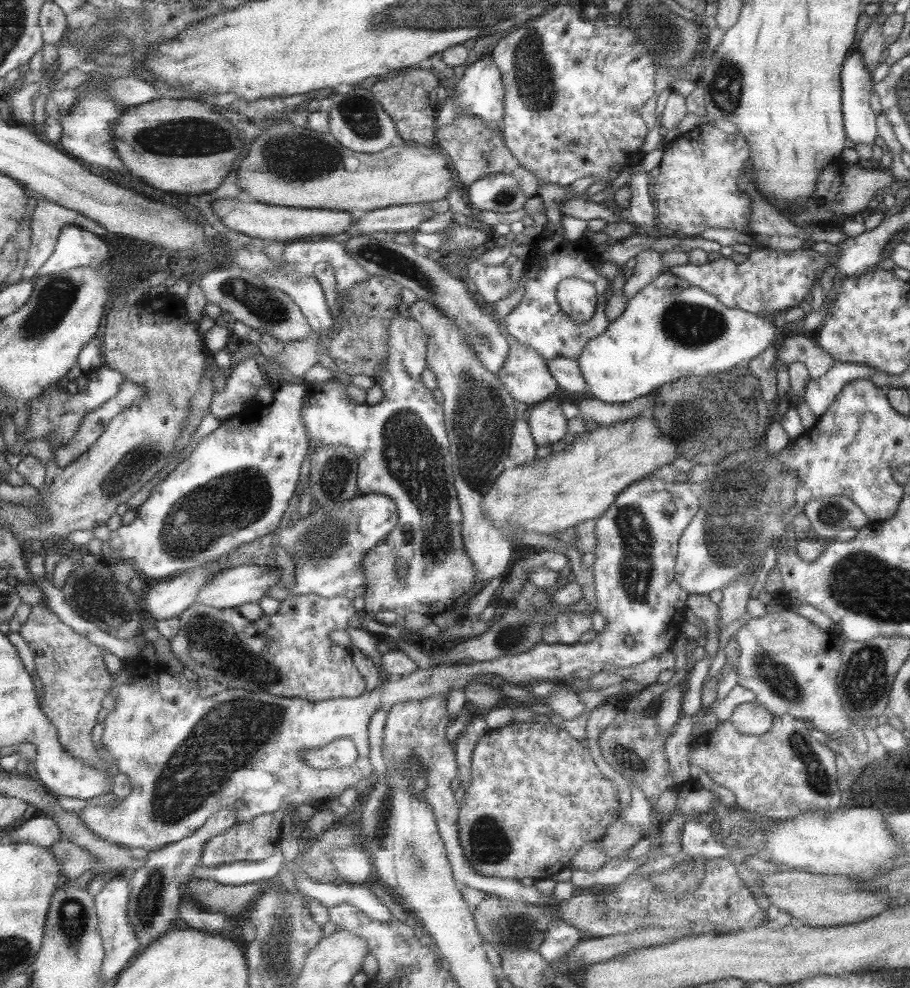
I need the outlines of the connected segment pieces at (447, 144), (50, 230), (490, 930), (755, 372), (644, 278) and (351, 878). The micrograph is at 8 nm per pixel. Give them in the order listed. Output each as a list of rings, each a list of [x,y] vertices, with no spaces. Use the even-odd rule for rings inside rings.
[[[463,113],[451,123],[436,131],[438,147],[450,158],[452,170],[457,174],[457,180],[462,187],[476,183],[485,175],[507,173],[520,186],[525,198],[536,196],[538,181],[532,172],[521,168],[515,157],[508,151],[499,130],[500,123],[485,122],[478,116]]]
[[[37,198],[37,201],[38,205],[34,210],[33,220],[31,221],[31,245],[27,261],[21,272],[23,281],[38,278],[39,270],[55,251],[61,231],[68,225],[79,225],[103,238],[109,233],[103,226],[75,210],[57,205],[55,202],[49,202],[45,198]]]
[[[485,894],[483,899],[474,907],[474,915],[477,921],[477,932],[481,940],[489,942],[494,949],[501,951],[501,946],[512,946],[513,948],[531,948],[537,951],[543,940],[546,928],[554,922],[564,922],[558,917],[556,910],[538,905],[537,903],[526,903],[522,900],[505,900],[494,894]]]
[[[768,347],[746,363],[746,367],[759,383],[759,393],[762,401],[771,407],[775,407],[775,402],[777,401],[775,368],[772,366],[776,354],[776,348]]]
[[[641,250],[635,254],[635,266],[632,274],[627,278],[621,292],[626,300],[635,296],[639,290],[645,288],[653,278],[657,278],[662,273],[661,254],[655,250]]]
[[[345,847],[333,851],[332,863],[336,865],[342,882],[359,884],[374,880],[371,855],[361,848]]]

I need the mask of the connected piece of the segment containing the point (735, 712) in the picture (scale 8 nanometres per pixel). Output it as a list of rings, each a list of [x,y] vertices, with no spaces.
[[[745,702],[732,710],[728,720],[737,733],[759,737],[771,734],[774,716],[759,704]]]

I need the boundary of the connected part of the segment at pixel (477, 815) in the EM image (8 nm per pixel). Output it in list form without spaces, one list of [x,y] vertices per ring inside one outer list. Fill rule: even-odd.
[[[511,723],[499,729],[488,730],[479,741],[475,748],[472,761],[472,783],[465,790],[463,801],[460,805],[460,837],[467,860],[477,869],[479,874],[495,878],[509,878],[516,881],[521,878],[545,879],[557,874],[564,867],[569,867],[573,855],[586,842],[601,841],[605,831],[611,823],[618,821],[621,801],[620,793],[615,789],[615,785],[610,779],[606,779],[592,762],[588,748],[583,747],[582,743],[576,741],[560,726],[543,723]]]

